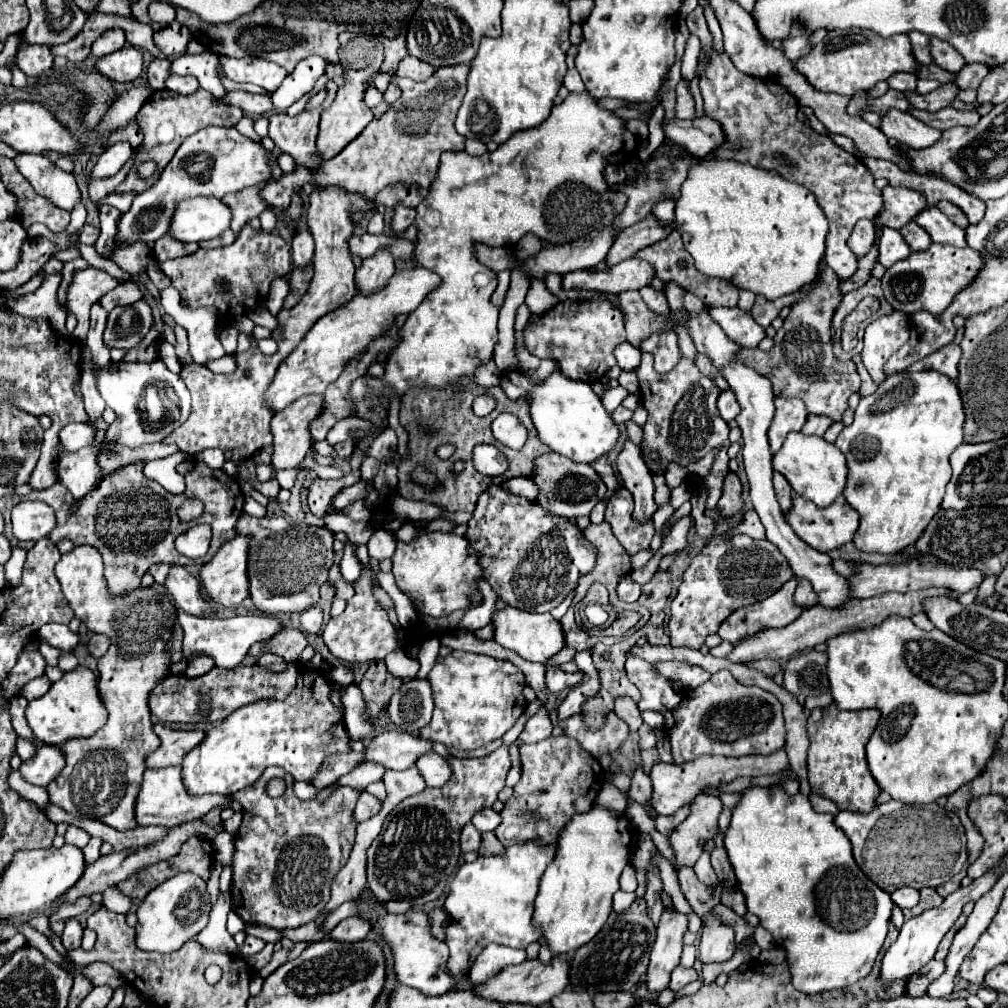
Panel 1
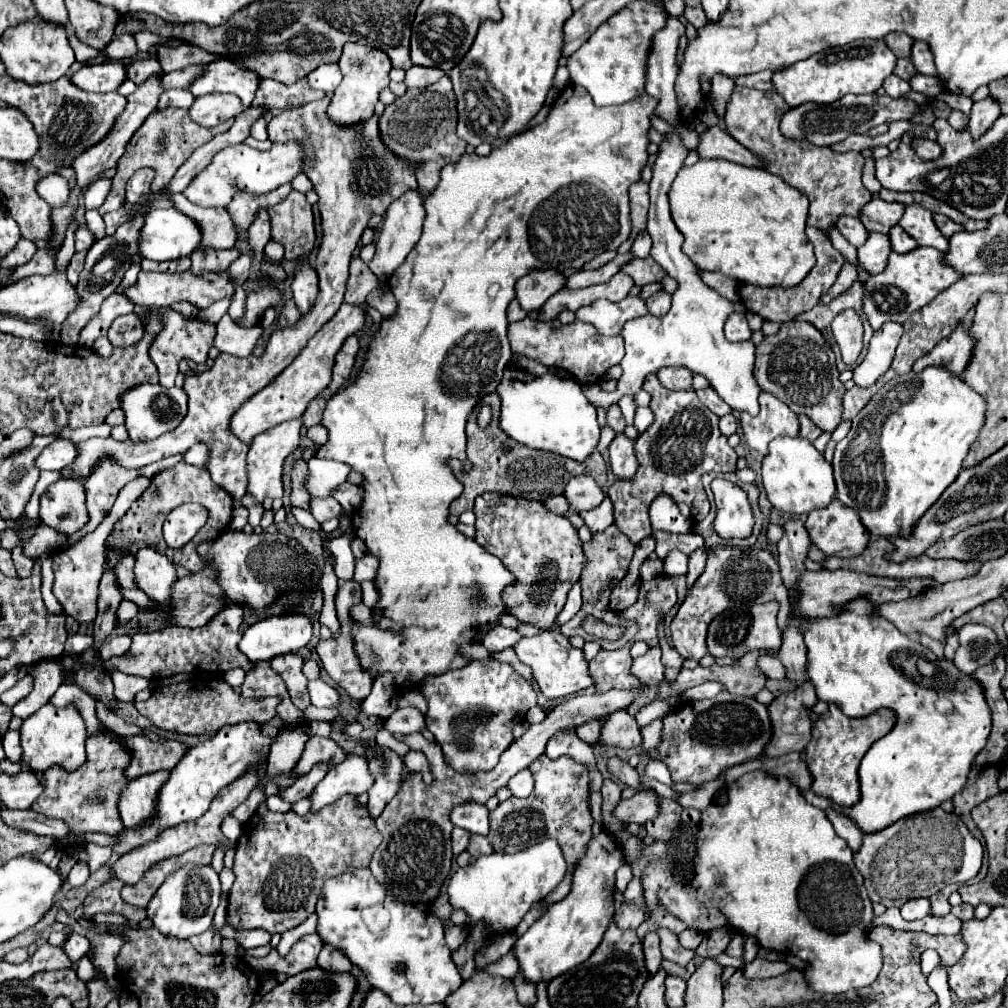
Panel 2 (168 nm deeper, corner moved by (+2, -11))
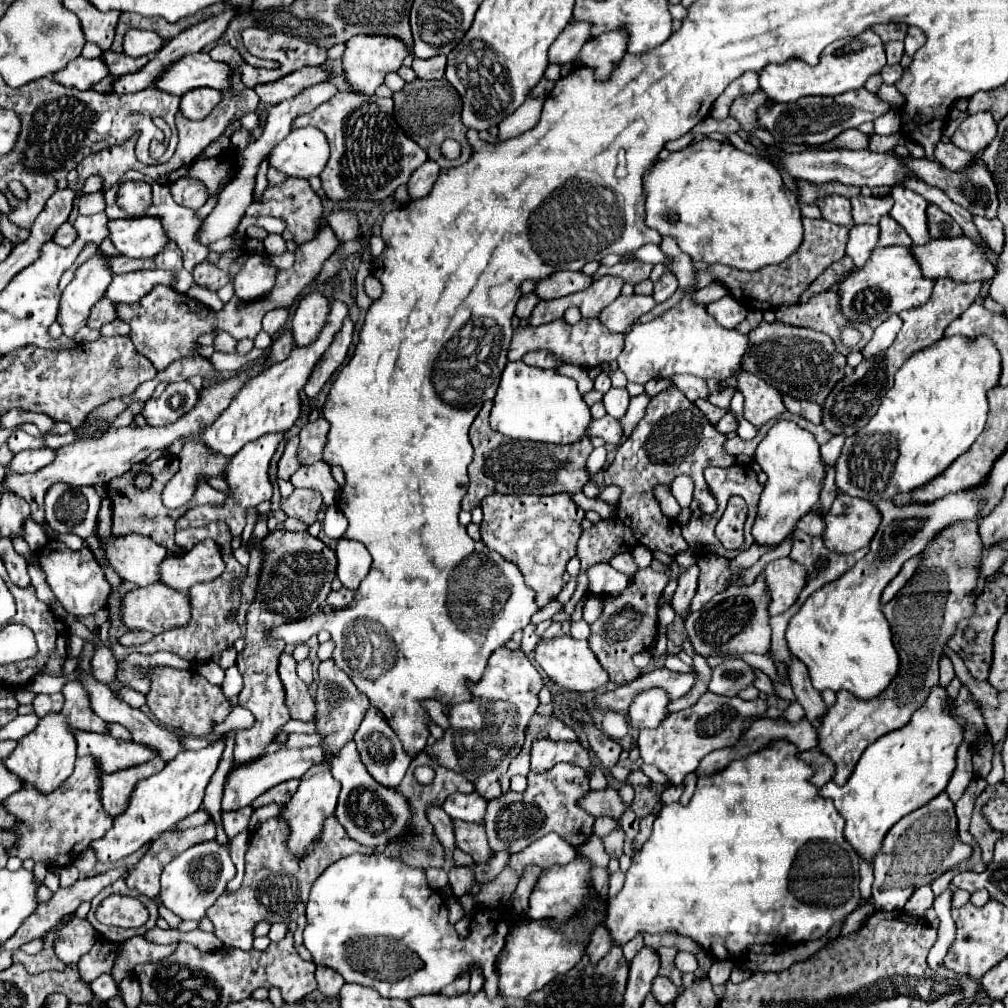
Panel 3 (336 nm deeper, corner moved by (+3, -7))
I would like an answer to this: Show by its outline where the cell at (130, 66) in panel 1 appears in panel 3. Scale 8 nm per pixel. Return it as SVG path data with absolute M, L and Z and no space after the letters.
M80 55L76 61L70 61L70 65L66 65L66 69L54 73L54 79L64 87L74 87L74 89L86 91L108 75L110 75L110 71L106 69L106 63L102 59L84 59Z

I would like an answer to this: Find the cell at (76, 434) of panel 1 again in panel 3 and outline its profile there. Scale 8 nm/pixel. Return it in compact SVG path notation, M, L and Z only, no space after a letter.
M48 447L28 449L28 451L16 453L14 459L10 461L8 469L14 473L32 473L32 471L38 471L38 469L50 465L50 461L54 461L54 449L48 449Z

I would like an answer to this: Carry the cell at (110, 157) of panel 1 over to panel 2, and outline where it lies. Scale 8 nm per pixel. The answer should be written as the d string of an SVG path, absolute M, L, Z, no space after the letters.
M97 179L95 183L91 183L85 191L85 209L99 209L109 193L111 181L109 179Z

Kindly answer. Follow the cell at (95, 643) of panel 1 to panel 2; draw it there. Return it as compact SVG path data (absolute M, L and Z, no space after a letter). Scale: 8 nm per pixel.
M121 635L121 637L115 637L115 639L109 639L103 649L101 649L101 657L107 661L111 657L119 657L123 655L131 645L131 637L129 635Z

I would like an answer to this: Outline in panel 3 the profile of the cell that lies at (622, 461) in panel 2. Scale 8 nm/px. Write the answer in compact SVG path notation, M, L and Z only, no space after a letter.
M606 415L602 419L594 419L588 427L588 437L602 437L606 443L614 445L614 447L620 447L622 445L622 437L624 437L624 431L622 431L622 425L618 419Z

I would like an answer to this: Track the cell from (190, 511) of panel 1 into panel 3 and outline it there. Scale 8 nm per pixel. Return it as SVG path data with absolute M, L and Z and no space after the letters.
M266 433L262 435L258 441L252 441L250 445L244 445L242 451L238 451L230 465L226 465L226 481L232 489L232 497L226 497L226 503L222 507L210 507L210 505L202 505L202 507L194 507L188 509L186 515L182 515L176 521L176 529L188 529L188 527L202 527L208 525L210 521L226 521L232 535L240 535L246 523L246 515L244 511L248 507L256 507L258 503L266 501L272 497L272 483L270 483L270 459L274 455L274 451L278 449L278 443L284 439L284 433Z

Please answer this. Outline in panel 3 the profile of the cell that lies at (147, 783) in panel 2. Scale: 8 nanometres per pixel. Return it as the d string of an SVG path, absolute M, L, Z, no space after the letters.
M160 757L130 767L130 769L122 769L116 773L104 773L100 777L102 787L100 787L100 795L102 795L102 805L104 809L116 817L118 813L122 813L122 809L126 809L126 801L130 801L130 793L134 791L134 785L154 773L158 773L162 769L162 765L166 765Z

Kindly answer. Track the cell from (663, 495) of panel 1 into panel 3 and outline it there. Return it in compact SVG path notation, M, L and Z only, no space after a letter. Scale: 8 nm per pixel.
M666 491L660 495L660 505L662 505L662 513L668 517L668 519L676 519L678 513L680 513L680 507L676 503L676 499Z

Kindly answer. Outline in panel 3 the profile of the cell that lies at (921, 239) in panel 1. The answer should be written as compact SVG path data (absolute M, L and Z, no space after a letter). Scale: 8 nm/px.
M890 215L882 217L880 221L880 247L888 247L888 245L904 245L910 247L912 241L910 237L906 237L906 231L898 225L898 221L894 221Z

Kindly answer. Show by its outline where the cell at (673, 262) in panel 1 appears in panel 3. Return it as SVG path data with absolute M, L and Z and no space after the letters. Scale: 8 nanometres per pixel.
M628 261L628 263L616 263L616 265L612 265L612 267L600 265L598 271L594 273L594 279L600 279L600 277L604 277L604 275L618 275L618 277L622 277L626 283L638 285L640 281L648 279L650 271L652 271L652 265L646 265L646 263L640 265L640 261Z

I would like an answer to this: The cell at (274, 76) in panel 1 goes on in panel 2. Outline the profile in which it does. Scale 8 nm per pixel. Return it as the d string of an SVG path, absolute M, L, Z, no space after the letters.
M213 61L189 85L189 91L195 97L207 93L233 93L241 99L243 107L249 107L257 87L259 87L257 73L241 69L229 61Z

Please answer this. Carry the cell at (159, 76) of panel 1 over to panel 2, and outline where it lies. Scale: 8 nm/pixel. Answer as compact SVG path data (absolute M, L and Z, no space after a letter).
M145 57L145 59L137 59L133 63L127 65L127 77L133 81L133 83L143 83L151 73L159 73L161 65L155 57Z

